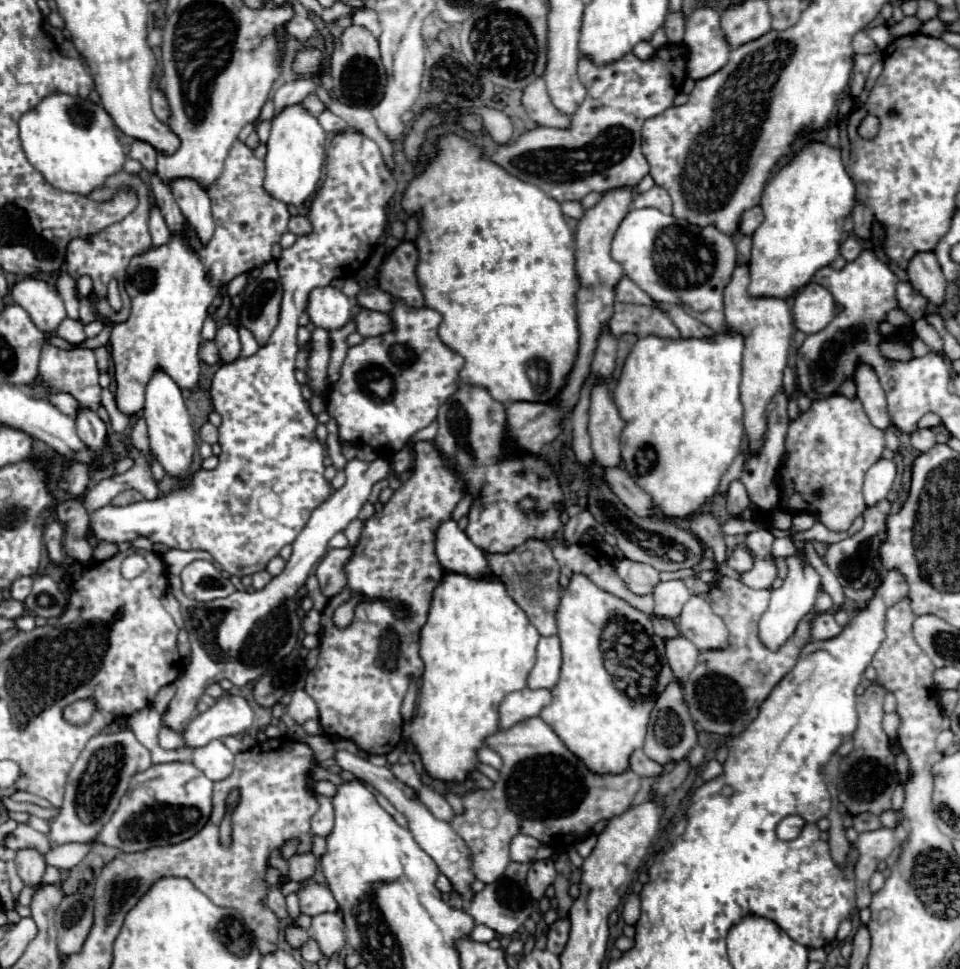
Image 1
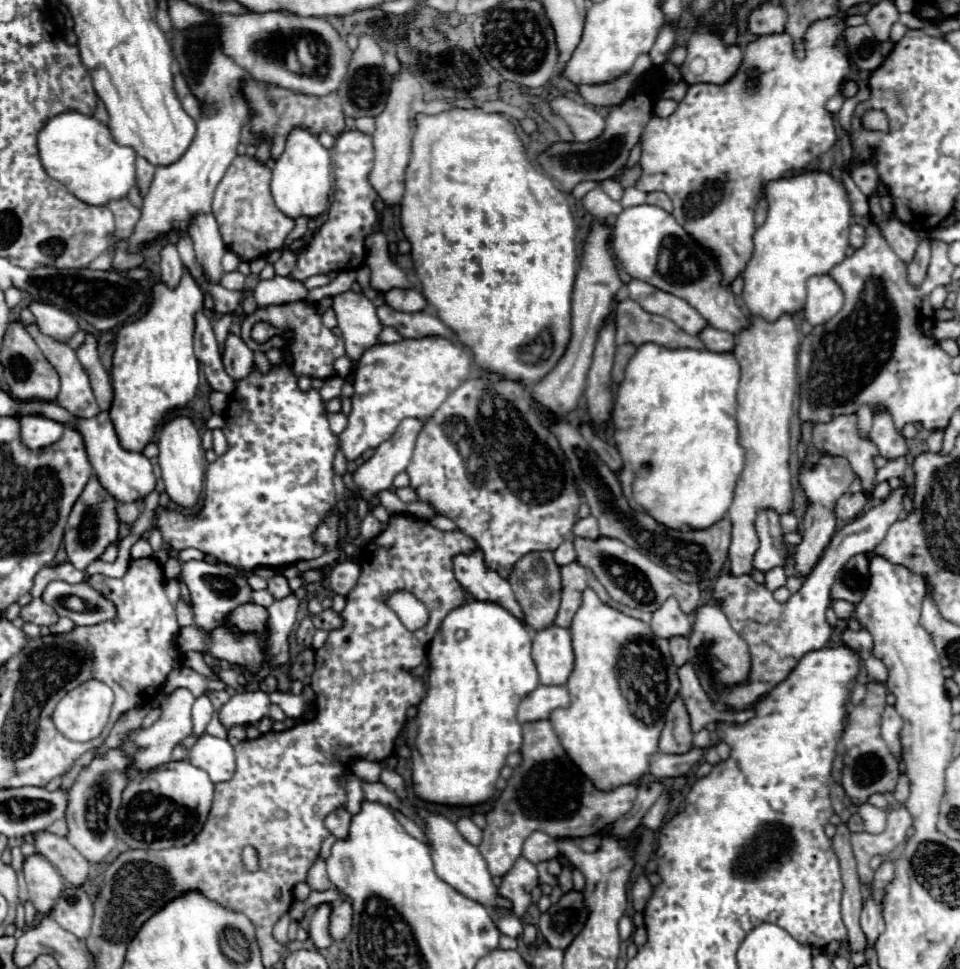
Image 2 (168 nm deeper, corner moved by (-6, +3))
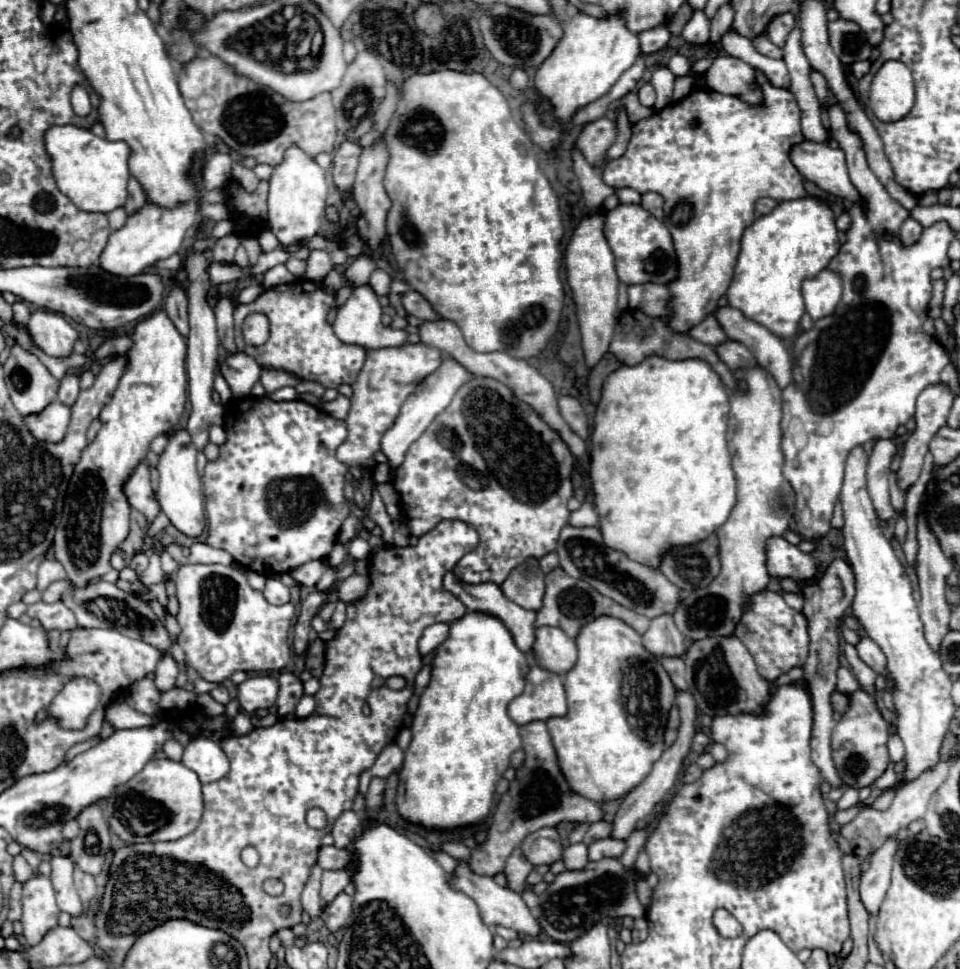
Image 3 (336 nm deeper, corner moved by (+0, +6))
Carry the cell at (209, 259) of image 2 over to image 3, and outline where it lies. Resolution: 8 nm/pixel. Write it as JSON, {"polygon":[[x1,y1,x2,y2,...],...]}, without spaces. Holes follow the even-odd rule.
{"polygon":[[186,249,186,273,188,273,188,297,190,297,190,337,188,337,188,357,186,357,186,371,188,371,188,393,192,401,192,413,188,419,188,433,192,435,192,441,196,449,204,449,208,443,208,429,210,425,224,423,224,407,216,405,212,401,212,381,214,381,214,367,218,359,218,333,216,333,216,319,214,311,210,307,210,291,214,289,210,285,210,277,206,277,206,265,210,265,210,259,206,257,206,249]]}

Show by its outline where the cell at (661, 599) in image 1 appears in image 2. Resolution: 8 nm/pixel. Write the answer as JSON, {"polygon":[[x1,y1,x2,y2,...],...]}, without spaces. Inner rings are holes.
{"polygon":[[674,598,666,600,662,608,652,614,650,628,656,638,666,638,666,640,674,636,688,636,692,632,690,618,684,616,684,612,680,612,680,606]]}

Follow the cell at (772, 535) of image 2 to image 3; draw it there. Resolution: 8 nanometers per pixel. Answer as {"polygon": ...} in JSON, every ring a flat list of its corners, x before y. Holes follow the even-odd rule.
{"polygon":[[770,537,770,541,766,541,766,567,772,577,792,577,796,581,816,575,814,557,802,553,784,537]]}

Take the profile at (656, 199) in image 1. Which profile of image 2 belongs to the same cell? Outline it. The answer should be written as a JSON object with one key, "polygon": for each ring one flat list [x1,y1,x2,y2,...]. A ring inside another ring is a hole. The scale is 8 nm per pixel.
{"polygon":[[650,192,648,198,646,198,646,204,654,204,654,206,660,206,662,210,666,210,666,212,672,212,672,202,668,200,668,196,664,192]]}

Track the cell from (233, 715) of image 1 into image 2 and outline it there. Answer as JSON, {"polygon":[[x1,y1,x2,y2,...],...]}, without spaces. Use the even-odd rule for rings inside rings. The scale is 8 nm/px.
{"polygon":[[236,692,220,710,220,720,226,728,232,726,250,726,258,724,264,716,268,716,270,706,268,692]]}

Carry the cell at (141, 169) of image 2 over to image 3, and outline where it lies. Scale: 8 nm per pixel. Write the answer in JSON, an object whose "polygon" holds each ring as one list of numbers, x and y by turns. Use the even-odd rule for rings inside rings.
{"polygon":[[130,177,128,179,128,199,126,199,126,213,134,213,136,209,140,209,142,205,146,203,146,195,144,195,144,189,142,185,138,183,136,177]]}

